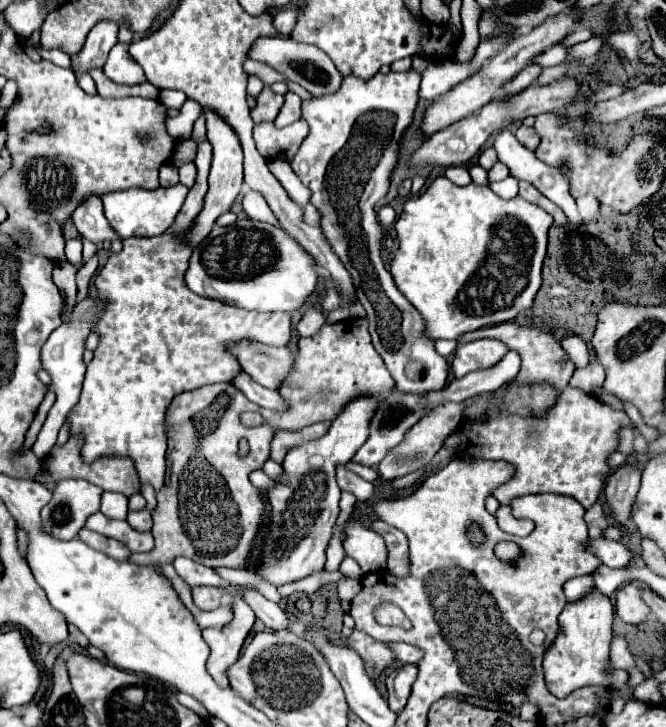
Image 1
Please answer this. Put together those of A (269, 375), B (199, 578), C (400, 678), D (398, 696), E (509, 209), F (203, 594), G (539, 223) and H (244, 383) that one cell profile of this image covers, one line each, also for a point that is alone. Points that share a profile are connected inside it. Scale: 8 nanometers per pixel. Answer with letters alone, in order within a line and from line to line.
A
B
C D
E G
F
H

